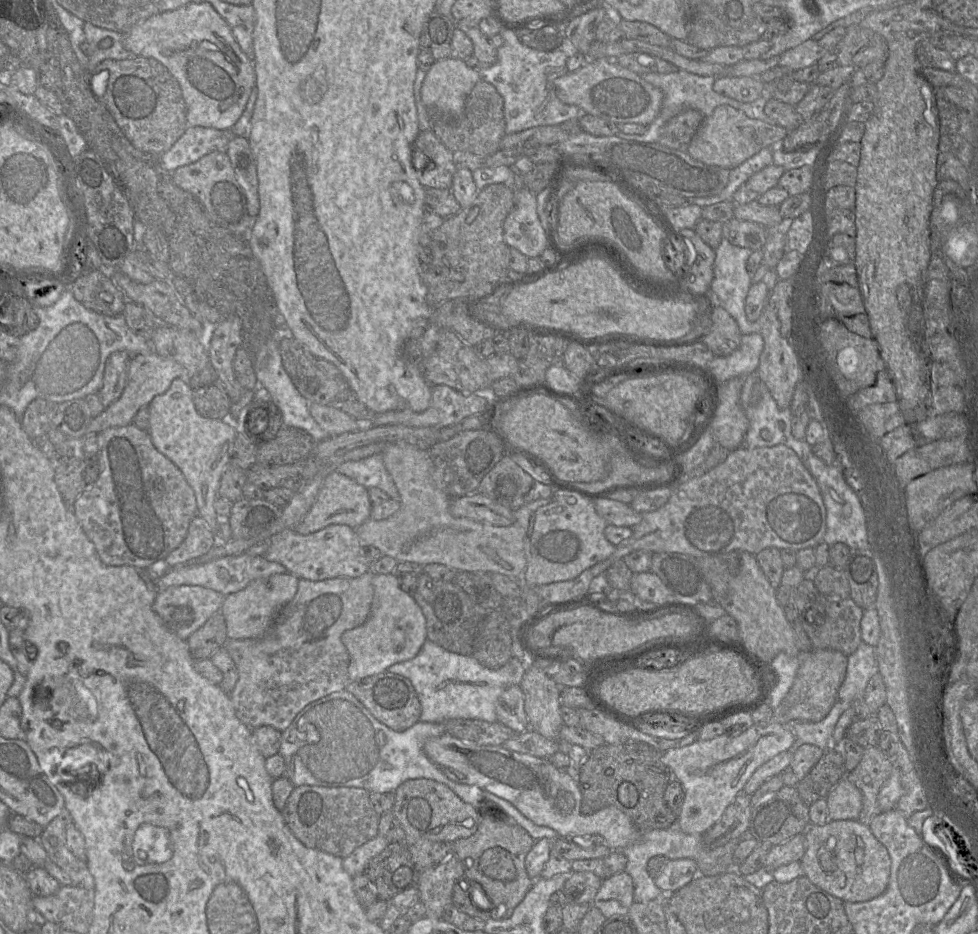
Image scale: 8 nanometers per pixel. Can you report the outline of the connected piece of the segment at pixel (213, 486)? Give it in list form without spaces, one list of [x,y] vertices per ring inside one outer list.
[[[185,378],[172,381],[169,389],[155,396],[148,405],[149,425],[146,430],[154,447],[168,458],[184,475],[193,489],[198,516],[203,518],[212,532],[216,532],[221,519],[215,511],[220,480],[230,465],[229,447],[237,432],[229,420],[208,419],[201,416],[193,404],[193,391]]]

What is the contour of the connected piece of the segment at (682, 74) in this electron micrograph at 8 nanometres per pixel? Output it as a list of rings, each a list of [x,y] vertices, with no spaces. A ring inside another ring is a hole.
[[[681,69],[670,73],[645,73],[640,76],[646,82],[662,91],[663,102],[661,110],[654,121],[648,125],[645,134],[625,134],[624,132],[619,131],[617,135],[624,139],[644,142],[658,142],[661,135],[661,129],[671,118],[678,115],[682,111],[696,109],[700,111],[705,117],[710,116],[716,107],[723,104],[730,105],[738,110],[741,110],[749,118],[762,120],[769,124],[777,124],[775,120],[769,117],[764,111],[765,104],[772,98],[771,83],[764,83],[762,95],[757,100],[750,103],[744,103],[714,91],[713,84],[716,79],[715,76],[697,75]]]

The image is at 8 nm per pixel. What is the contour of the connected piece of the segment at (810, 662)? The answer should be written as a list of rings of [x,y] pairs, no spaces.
[[[831,649],[801,652],[801,664],[793,686],[776,713],[776,720],[784,724],[798,721],[819,722],[834,705],[847,670],[847,656]]]

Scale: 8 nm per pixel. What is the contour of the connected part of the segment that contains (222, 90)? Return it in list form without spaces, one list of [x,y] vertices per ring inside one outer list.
[[[190,2],[178,9],[153,15],[123,36],[123,46],[136,56],[154,58],[178,80],[186,105],[188,126],[230,129],[242,115],[256,85],[254,63],[240,48],[231,28],[208,2]]]

